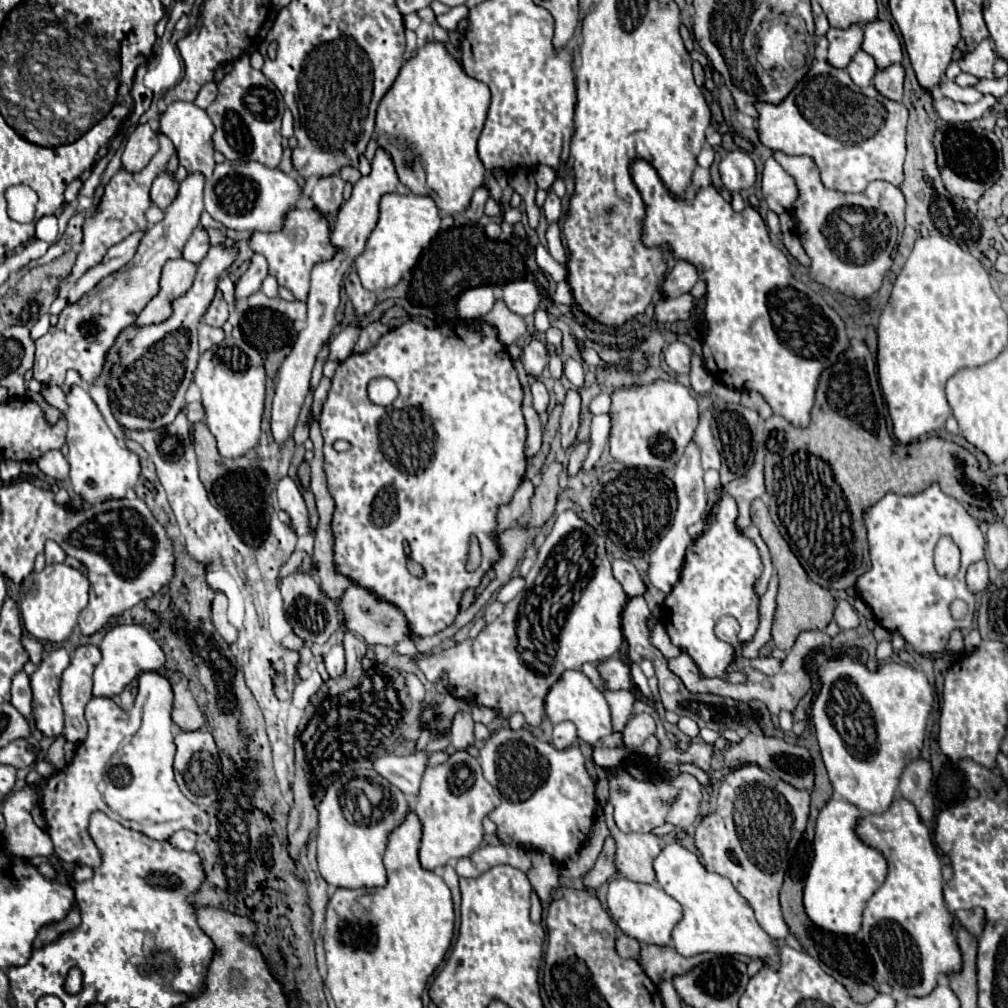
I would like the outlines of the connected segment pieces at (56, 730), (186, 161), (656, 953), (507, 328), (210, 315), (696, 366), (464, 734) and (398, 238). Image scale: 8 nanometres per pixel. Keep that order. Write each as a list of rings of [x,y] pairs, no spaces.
[[[56,648],[48,652],[38,670],[30,676],[32,682],[32,718],[36,728],[44,736],[60,736],[64,728],[62,704],[60,704],[60,676],[64,668],[70,664],[70,654],[64,648]]]
[[[172,102],[162,114],[160,114],[160,124],[158,124],[158,132],[168,136],[174,142],[176,154],[178,154],[178,162],[180,166],[184,166],[190,174],[204,174],[204,178],[212,178],[212,170],[214,170],[214,146],[212,146],[212,132],[214,132],[214,124],[210,122],[208,114],[198,108],[194,102]]]
[[[642,944],[642,950],[640,950],[640,964],[654,982],[658,982],[658,978],[664,978],[664,970],[666,970],[666,980],[680,974],[688,974],[688,970],[704,962],[704,958],[706,954],[684,958],[672,946]]]
[[[496,300],[494,308],[476,322],[482,322],[482,320],[488,320],[498,328],[498,338],[506,346],[510,346],[512,342],[516,342],[520,336],[526,334],[524,318],[520,318],[518,314],[512,314],[502,300]]]
[[[216,292],[212,304],[208,306],[208,310],[206,310],[206,314],[204,314],[204,322],[210,324],[210,326],[220,328],[226,320],[228,320],[228,304],[224,302],[222,294]]]
[[[692,354],[692,370],[690,370],[690,384],[696,394],[704,394],[712,390],[714,378],[712,374],[704,368],[704,362],[698,354]]]
[[[470,712],[456,714],[456,718],[452,720],[452,726],[450,726],[450,740],[456,750],[466,750],[474,744],[472,728],[474,728],[474,720],[472,720]]]
[[[386,194],[380,200],[378,224],[372,230],[364,252],[356,258],[356,272],[366,290],[386,290],[402,279],[411,279],[418,258],[441,228],[441,217],[430,196]]]

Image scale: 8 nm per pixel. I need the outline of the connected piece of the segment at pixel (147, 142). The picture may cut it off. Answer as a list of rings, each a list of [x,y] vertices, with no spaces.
[[[140,124],[126,142],[122,154],[122,168],[130,174],[138,174],[142,168],[148,166],[156,152],[158,152],[156,132],[152,132],[150,124]]]

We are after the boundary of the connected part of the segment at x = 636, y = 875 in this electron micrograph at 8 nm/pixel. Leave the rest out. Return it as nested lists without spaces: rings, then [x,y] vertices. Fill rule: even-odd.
[[[608,804],[604,808],[604,820],[606,826],[612,832],[612,838],[616,840],[616,870],[620,876],[632,880],[632,882],[654,882],[654,868],[652,860],[660,852],[660,840],[658,836],[650,834],[624,834],[616,828],[612,820],[612,806]]]

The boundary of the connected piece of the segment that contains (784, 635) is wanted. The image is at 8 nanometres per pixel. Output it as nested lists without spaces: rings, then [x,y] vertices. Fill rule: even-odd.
[[[754,500],[752,504],[752,522],[760,530],[760,536],[766,542],[766,546],[770,548],[772,564],[778,574],[778,596],[776,596],[776,614],[774,614],[774,624],[772,624],[772,640],[780,650],[788,652],[800,632],[826,628],[826,624],[832,620],[832,610],[834,610],[836,600],[826,588],[816,586],[816,582],[808,578],[798,558],[792,554],[788,542],[782,538],[776,524],[772,522],[762,500]]]

